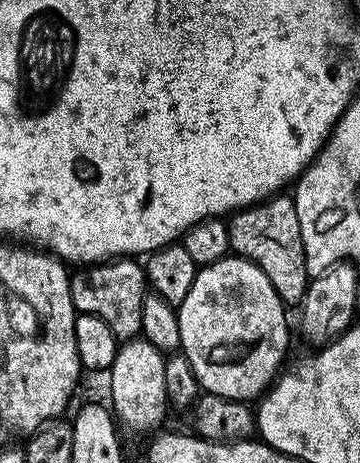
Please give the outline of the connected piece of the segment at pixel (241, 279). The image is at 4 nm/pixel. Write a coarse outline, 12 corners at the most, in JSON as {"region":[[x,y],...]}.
{"region":[[237,256],[199,269],[181,353],[205,393],[250,404],[290,346],[272,280]]}

